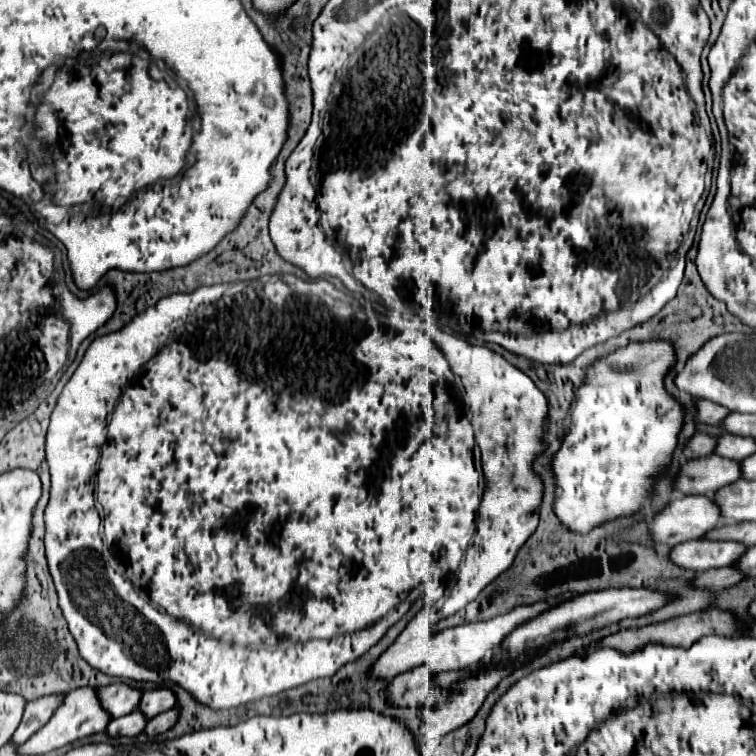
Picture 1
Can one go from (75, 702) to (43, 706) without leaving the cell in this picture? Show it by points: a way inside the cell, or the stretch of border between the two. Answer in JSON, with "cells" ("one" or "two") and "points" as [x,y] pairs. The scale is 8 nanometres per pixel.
{"cells":"two","points":[[19,746],[23,745],[28,739],[31,739],[50,721],[52,715],[61,707],[61,702],[64,702],[67,692]]}

